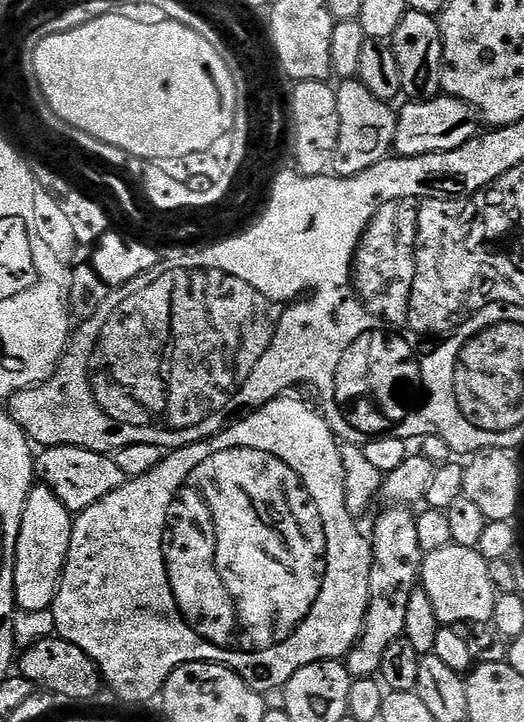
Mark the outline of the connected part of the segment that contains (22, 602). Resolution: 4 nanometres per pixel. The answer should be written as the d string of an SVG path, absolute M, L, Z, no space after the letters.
M41 483L32 487L30 498L26 498L26 515L22 517L22 534L18 534L14 566L14 594L20 612L47 612L51 609L64 563L68 560L73 523L73 513L62 506L54 490Z

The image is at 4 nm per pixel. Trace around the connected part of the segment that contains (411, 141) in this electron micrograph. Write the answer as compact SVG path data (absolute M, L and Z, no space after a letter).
M441 94L435 96L433 100L414 100L405 103L405 105L404 109L402 107L399 109L396 117L396 133L394 134L394 142L392 143L396 156L414 158L415 156L425 156L426 154L438 154L439 152L458 150L458 146L470 142L482 128L476 109L453 96Z

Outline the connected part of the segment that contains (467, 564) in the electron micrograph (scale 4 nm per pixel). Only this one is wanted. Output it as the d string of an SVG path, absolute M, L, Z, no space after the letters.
M453 543L442 550L427 553L420 566L420 580L441 625L487 625L491 621L498 593L492 585L488 561L477 549L463 548Z

